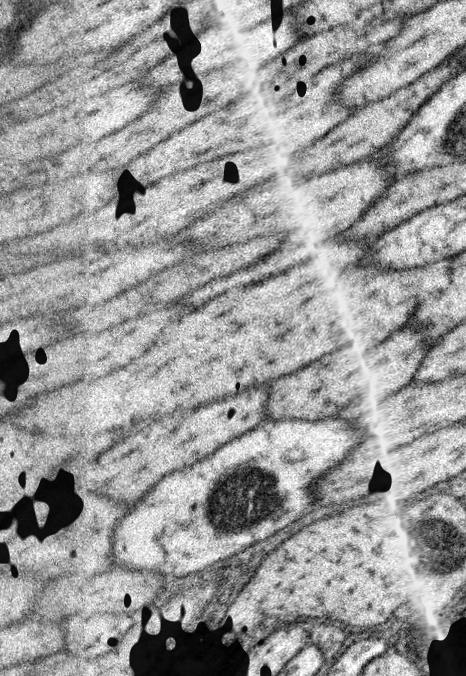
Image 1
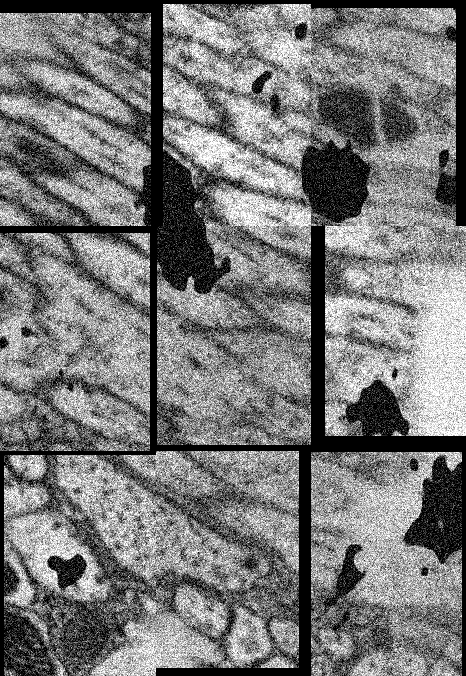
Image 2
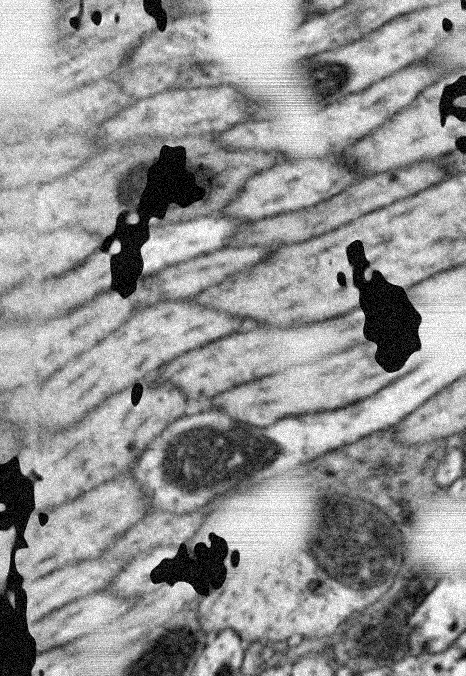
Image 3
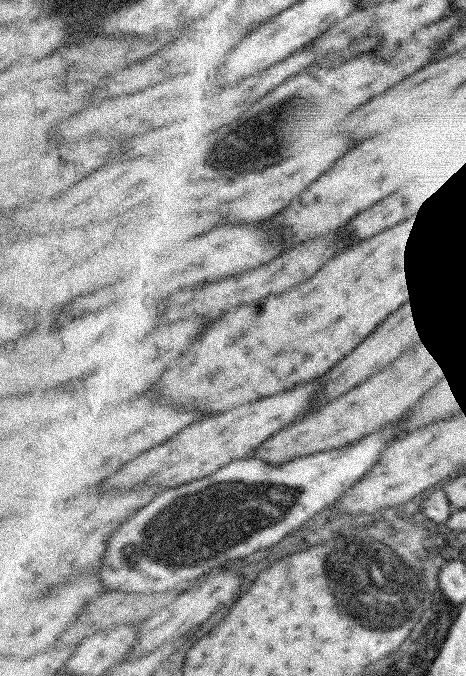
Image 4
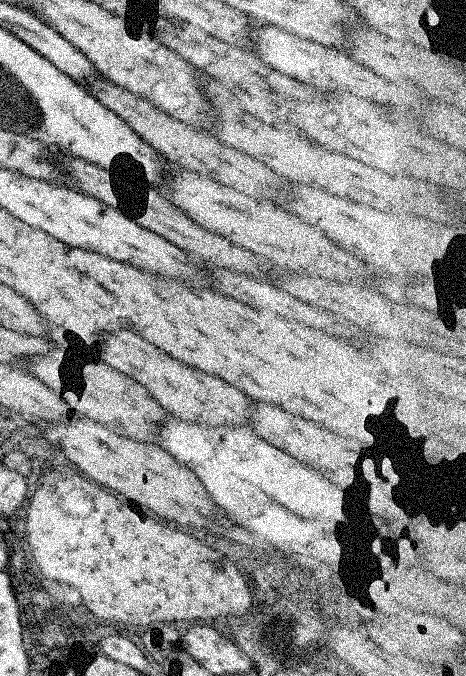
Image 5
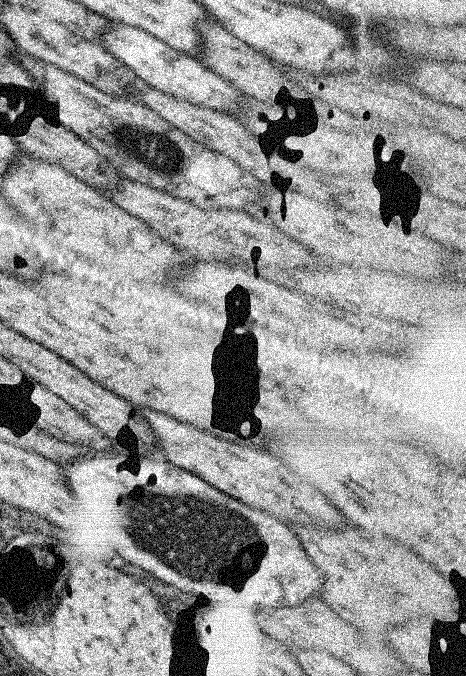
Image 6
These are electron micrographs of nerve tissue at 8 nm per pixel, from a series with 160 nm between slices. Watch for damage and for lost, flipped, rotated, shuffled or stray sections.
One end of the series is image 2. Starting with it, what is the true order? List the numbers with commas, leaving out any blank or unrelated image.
2, 5, 1, 6, 4, 3

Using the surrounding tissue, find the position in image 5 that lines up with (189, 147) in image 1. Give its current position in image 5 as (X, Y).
(296, 150)

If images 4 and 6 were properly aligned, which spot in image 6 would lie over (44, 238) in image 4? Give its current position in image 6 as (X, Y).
(365, 254)

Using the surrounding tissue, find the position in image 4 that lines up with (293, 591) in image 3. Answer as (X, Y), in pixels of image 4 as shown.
(307, 644)

